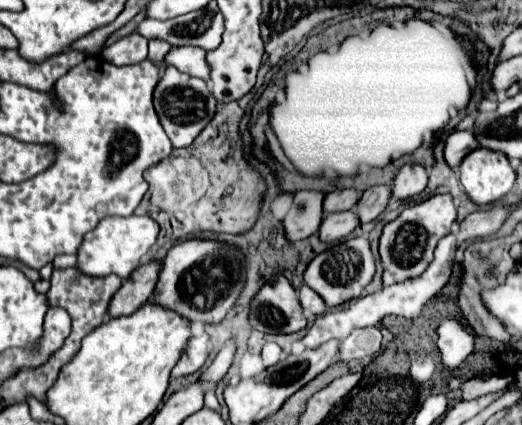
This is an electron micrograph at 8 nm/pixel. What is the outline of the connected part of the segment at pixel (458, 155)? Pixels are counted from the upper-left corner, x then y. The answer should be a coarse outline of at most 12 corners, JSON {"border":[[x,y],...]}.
{"border":[[452,132],[444,158],[456,168],[480,144],[472,132]]}

